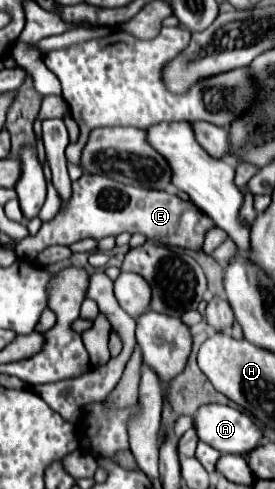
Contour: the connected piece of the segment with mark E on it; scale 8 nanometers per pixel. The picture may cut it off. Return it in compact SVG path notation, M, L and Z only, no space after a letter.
M82 174L76 182L72 182L72 198L68 208L60 212L52 222L42 224L36 236L28 236L16 244L16 256L20 260L36 260L36 256L48 246L62 244L70 246L84 238L106 238L118 236L122 232L128 234L144 234L148 240L156 240L166 246L178 246L188 250L202 250L204 236L210 228L214 228L214 220L208 218L202 210L198 210L192 202L184 202L176 194L168 194L164 190L144 190L136 186L128 186L116 182L106 176Z

